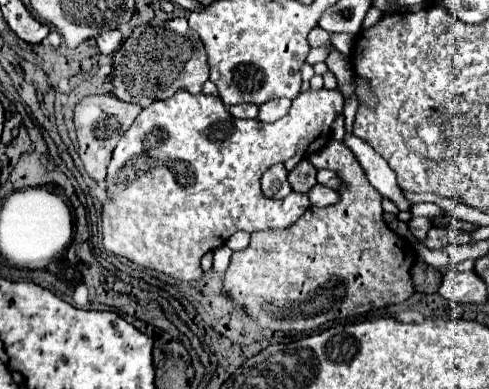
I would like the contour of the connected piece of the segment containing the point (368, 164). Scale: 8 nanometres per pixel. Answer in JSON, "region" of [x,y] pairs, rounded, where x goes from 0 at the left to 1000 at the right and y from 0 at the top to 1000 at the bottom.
{"region":[[[703,344],[703,360],[699,360],[716,386],[720,396],[732,406],[732,416],[740,422],[740,432],[748,437],[753,447],[753,463],[757,473],[789,509],[798,509],[814,540],[834,540],[843,524],[822,504],[822,488],[814,483],[814,468],[810,468],[810,447],[802,442],[802,432],[793,427],[793,416],[785,406],[777,406],[777,396],[769,396],[769,386],[753,370],[744,370],[744,360],[736,360],[732,350],[724,344]]]}

